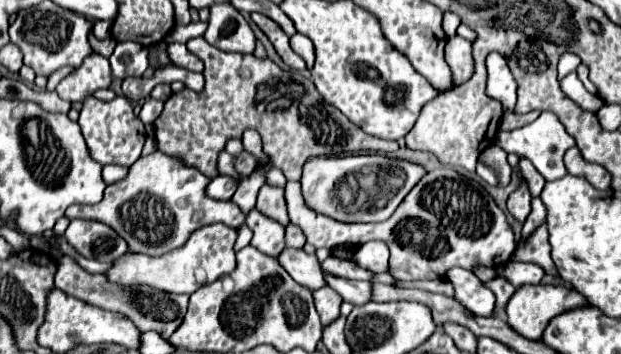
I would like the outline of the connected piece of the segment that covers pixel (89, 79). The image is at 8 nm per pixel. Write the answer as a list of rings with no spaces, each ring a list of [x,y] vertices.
[[[93,53],[85,57],[83,65],[79,65],[65,79],[61,79],[55,91],[61,99],[75,103],[75,101],[83,101],[97,89],[109,89],[111,79],[113,73],[111,73],[109,59],[99,53]]]

